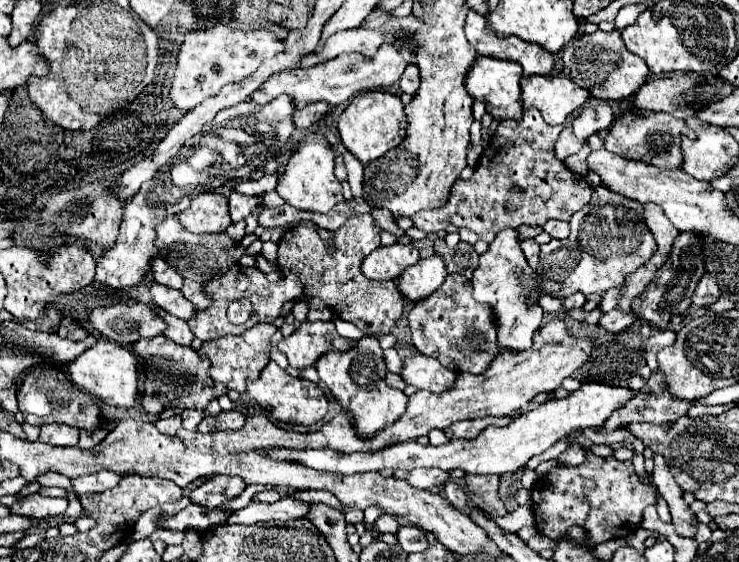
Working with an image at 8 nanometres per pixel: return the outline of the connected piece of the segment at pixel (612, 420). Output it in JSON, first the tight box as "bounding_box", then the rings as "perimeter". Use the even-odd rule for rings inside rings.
{"bounding_box":[602,374,690,432],"perimeter":[[[652,374],[648,384],[642,388],[642,392],[632,398],[630,406],[624,406],[616,410],[606,422],[602,432],[616,430],[618,426],[630,424],[630,422],[648,422],[648,424],[674,424],[680,416],[686,414],[690,408],[690,402],[676,400],[672,394],[668,394],[664,386],[662,374]]]}

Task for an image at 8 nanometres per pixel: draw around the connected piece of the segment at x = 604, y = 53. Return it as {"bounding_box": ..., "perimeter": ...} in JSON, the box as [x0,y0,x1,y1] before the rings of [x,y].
{"bounding_box":[562,30,650,100],"perimeter":[[[598,30],[594,34],[582,34],[564,48],[562,60],[566,72],[572,74],[572,80],[580,88],[590,90],[590,94],[600,100],[620,100],[632,96],[650,74],[648,66],[644,66],[644,62],[638,56],[628,54],[620,32],[608,34]]]}

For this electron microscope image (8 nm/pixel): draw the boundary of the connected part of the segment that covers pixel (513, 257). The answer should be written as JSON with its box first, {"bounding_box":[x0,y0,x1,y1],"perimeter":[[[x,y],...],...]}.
{"bounding_box":[472,230,542,352],"perimeter":[[[502,230],[488,252],[480,256],[480,264],[472,276],[472,296],[476,302],[486,302],[492,308],[492,318],[498,328],[498,348],[524,352],[532,346],[532,336],[542,324],[542,306],[538,304],[540,290],[536,272],[528,266],[516,230]]]}

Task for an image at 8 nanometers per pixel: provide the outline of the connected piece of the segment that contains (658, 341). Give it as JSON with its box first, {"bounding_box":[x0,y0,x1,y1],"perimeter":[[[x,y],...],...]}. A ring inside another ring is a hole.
{"bounding_box":[646,330,676,372],"perimeter":[[[664,330],[664,332],[654,332],[650,338],[648,338],[648,346],[646,346],[646,364],[652,372],[658,370],[658,364],[656,364],[656,354],[658,350],[666,348],[666,346],[672,346],[672,342],[676,340],[676,334],[672,330]]]}

